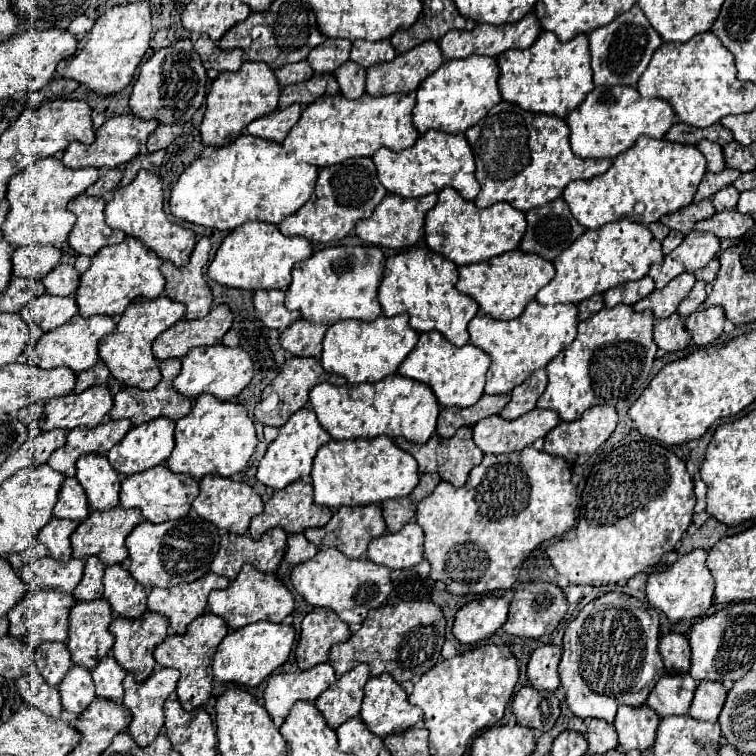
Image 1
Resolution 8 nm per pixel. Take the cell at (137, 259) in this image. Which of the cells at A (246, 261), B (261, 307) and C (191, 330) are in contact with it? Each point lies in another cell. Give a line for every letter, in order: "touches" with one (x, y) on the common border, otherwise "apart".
A: apart
B: apart
C: apart

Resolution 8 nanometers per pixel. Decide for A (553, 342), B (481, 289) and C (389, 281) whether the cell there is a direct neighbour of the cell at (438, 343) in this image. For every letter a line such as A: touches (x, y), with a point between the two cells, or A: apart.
A: touches (490, 362)
B: apart
C: touches (445, 338)

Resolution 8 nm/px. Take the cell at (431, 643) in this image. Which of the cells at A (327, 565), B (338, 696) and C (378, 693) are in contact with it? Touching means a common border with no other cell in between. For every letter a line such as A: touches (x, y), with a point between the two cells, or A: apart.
A: touches (369, 612)
B: touches (356, 666)
C: touches (388, 674)

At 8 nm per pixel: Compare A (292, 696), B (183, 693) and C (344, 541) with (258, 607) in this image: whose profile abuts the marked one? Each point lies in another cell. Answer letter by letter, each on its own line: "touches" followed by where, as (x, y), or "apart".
A: apart
B: touches (220, 618)
C: apart

